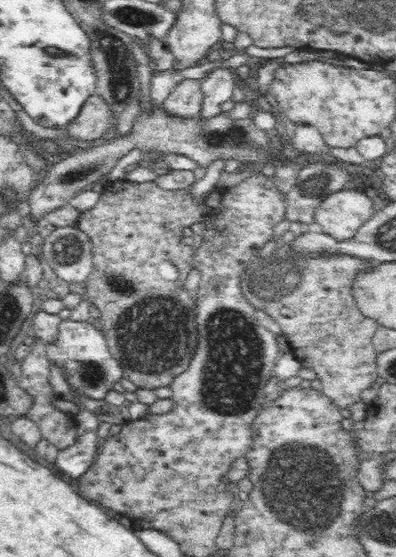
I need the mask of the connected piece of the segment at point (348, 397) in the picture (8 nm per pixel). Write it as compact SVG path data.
M283 246L278 248L272 248L273 254L269 260L257 260L252 259L251 262L247 263L247 271L244 271L244 275L241 276L241 288L243 296L246 301L251 304L256 310L261 310L268 314L276 324L282 329L283 335L287 338L290 343L290 353L294 355L294 358L300 362L304 369L310 369L316 373L318 381L323 385L322 392L324 395L328 396L336 405L340 408L346 408L352 403L361 400L362 391L366 387L372 385L376 382L376 378L379 376L376 367L376 350L374 350L374 345L372 342L373 335L376 330L380 327L379 323L376 322L371 317L364 315L357 306L355 301L355 295L353 295L353 286L357 283L357 278L362 271L372 271L375 262L371 260L358 259L357 257L350 257L349 255L332 255L332 257L318 257L318 259L304 259L303 257L298 257L295 253L289 251L289 246Z

